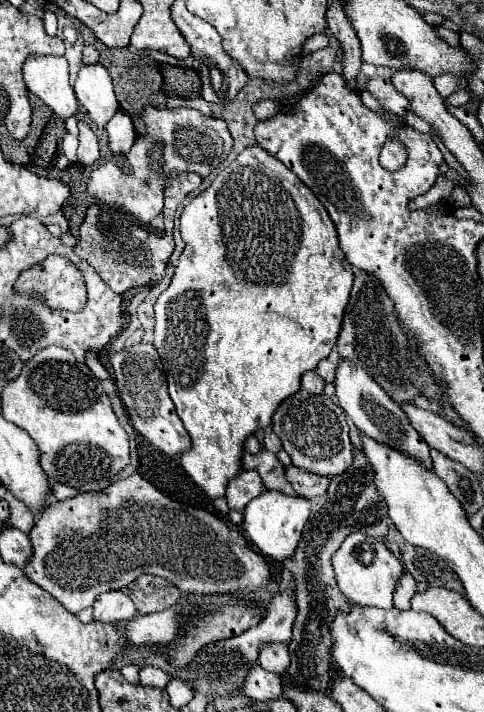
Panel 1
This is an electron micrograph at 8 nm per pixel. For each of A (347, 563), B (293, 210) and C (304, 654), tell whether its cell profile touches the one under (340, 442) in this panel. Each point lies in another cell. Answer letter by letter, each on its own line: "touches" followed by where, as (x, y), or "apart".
A: apart
B: touches (280, 403)
C: touches (346, 469)

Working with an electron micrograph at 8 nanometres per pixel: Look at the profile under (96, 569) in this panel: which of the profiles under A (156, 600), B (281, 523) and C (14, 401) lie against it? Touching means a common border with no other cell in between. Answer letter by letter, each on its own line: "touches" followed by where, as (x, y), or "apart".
A: touches (158, 576)
B: touches (264, 555)
C: touches (98, 490)

